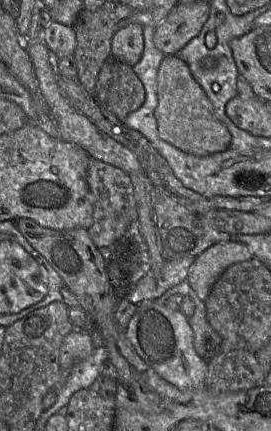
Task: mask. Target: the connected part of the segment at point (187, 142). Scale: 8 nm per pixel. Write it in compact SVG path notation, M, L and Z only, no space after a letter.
M176 55L164 57L157 74L157 98L158 104L154 115L158 134L162 140L197 156L206 156L228 149L231 133L216 117L211 101L182 58Z

